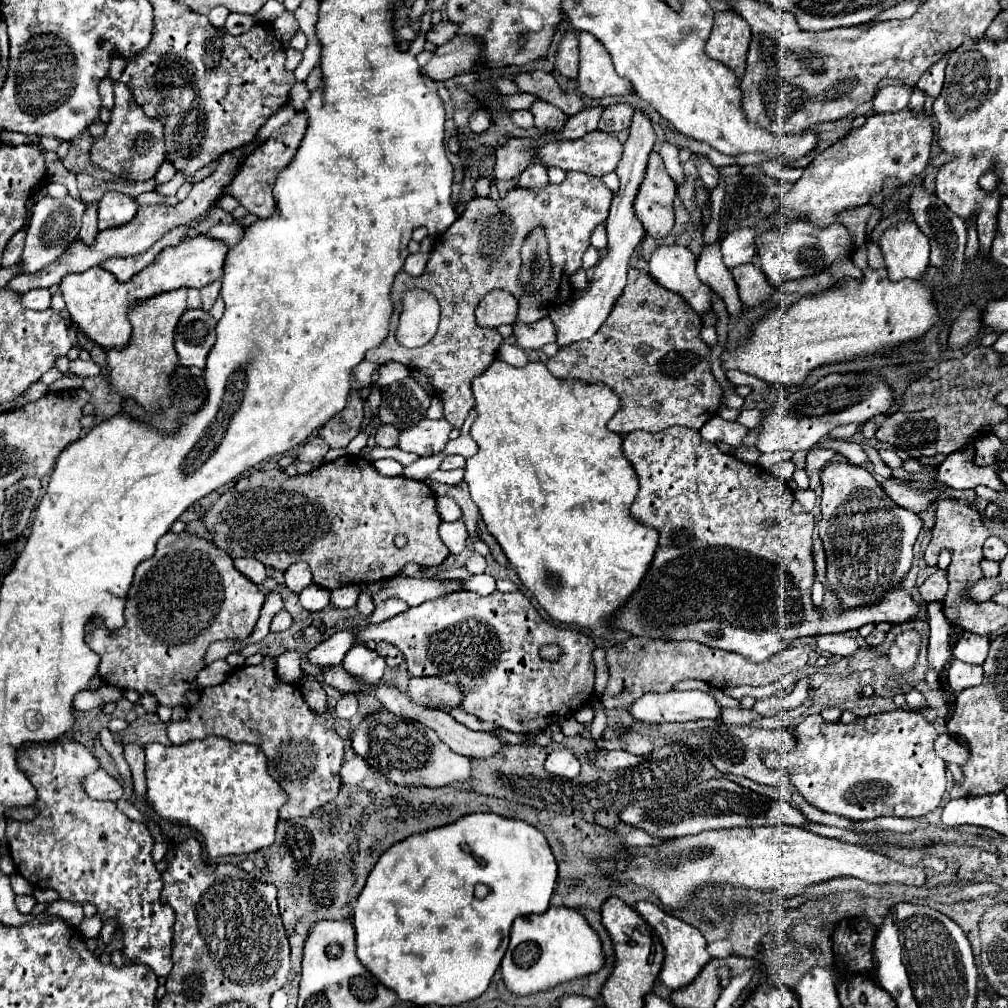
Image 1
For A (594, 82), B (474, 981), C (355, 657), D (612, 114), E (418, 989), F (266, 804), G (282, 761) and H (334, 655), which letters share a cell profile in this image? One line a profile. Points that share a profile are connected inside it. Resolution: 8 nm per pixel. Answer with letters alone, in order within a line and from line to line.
A
B E
C
D
F
G
H

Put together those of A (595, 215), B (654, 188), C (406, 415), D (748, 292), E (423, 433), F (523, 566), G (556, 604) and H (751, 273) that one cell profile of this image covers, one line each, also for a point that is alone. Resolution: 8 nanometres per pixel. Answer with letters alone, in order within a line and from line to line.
A
B
C
D H
E
F G

